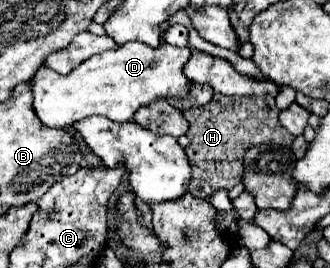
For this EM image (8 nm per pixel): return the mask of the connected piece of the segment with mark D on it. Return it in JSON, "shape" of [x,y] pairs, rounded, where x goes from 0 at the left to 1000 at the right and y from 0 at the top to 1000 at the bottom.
{"shape":[[[382,157],[352,187],[273,209],[200,284],[127,246],[91,306],[103,343],[103,418],[121,455],[152,478],[206,478],[218,455],[285,425],[321,433],[345,455],[388,455],[400,448],[400,425],[424,396],[461,381],[461,366],[558,366],[570,351],[576,299],[552,276],[570,209],[576,179],[533,179],[509,164],[455,179],[430,157]]]}

